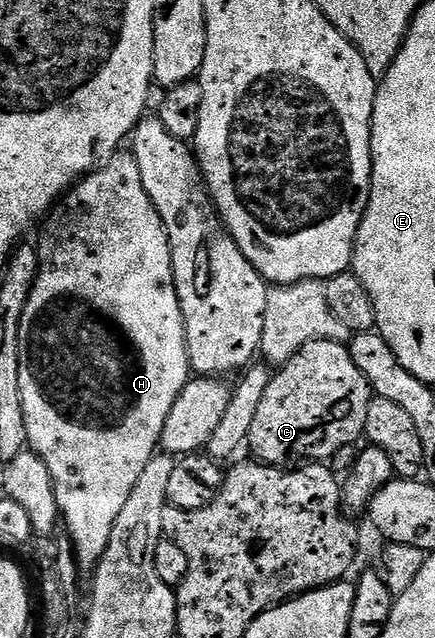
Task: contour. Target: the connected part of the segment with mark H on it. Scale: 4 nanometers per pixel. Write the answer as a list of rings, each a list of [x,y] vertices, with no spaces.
[[[115,153],[89,175],[82,176],[45,216],[41,224],[42,236],[36,239],[42,268],[38,271],[36,285],[32,287],[20,323],[20,389],[24,405],[24,425],[28,425],[28,447],[41,457],[44,465],[48,465],[61,522],[74,541],[72,549],[78,560],[78,570],[86,577],[93,576],[99,561],[104,557],[104,549],[108,549],[116,517],[120,517],[124,505],[128,505],[128,497],[132,497],[132,489],[136,489],[136,481],[140,481],[144,465],[148,465],[148,461],[159,450],[168,413],[172,413],[176,397],[180,397],[180,393],[192,378],[190,354],[186,348],[186,325],[180,309],[178,290],[174,288],[172,253],[166,236],[166,226],[162,224],[156,205],[152,205],[144,189],[140,165],[134,160],[133,154],[122,154]]]

